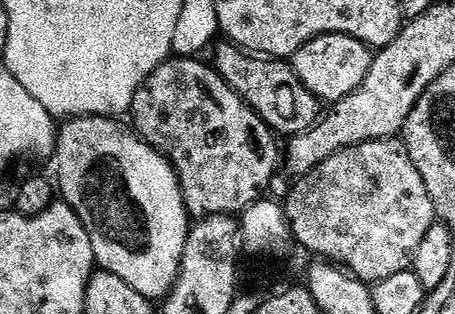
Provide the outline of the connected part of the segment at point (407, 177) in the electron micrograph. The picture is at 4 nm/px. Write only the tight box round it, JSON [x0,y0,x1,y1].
[283,138,437,285]

